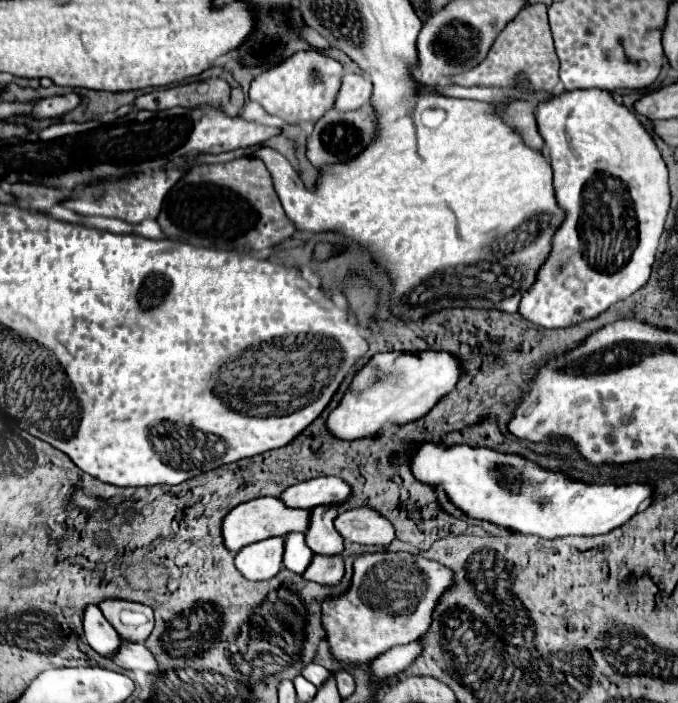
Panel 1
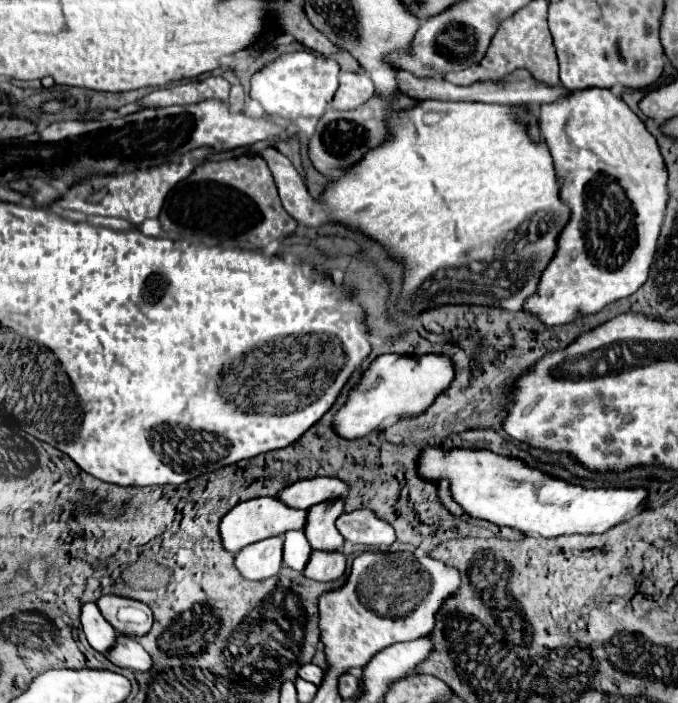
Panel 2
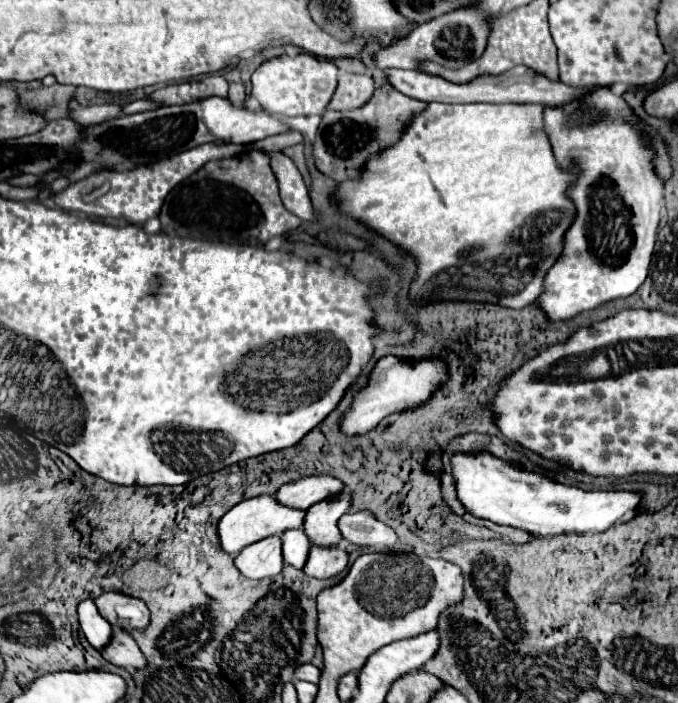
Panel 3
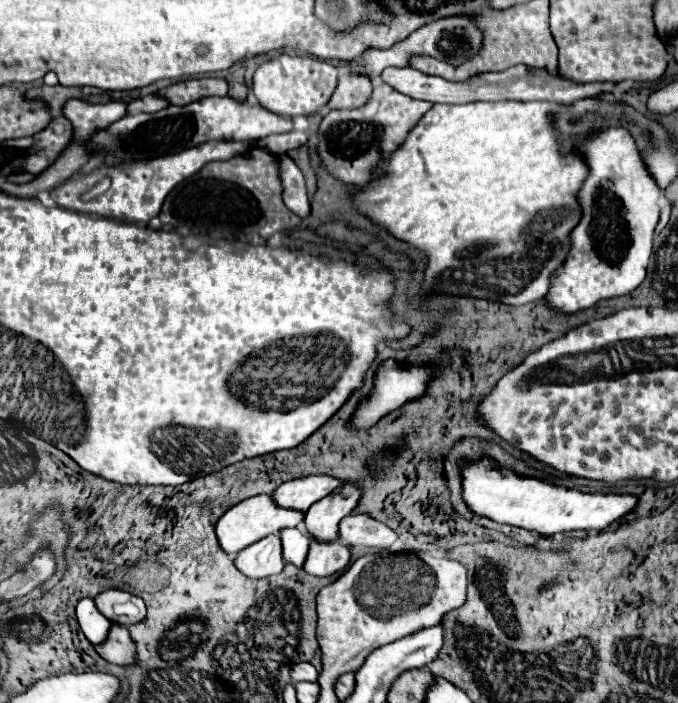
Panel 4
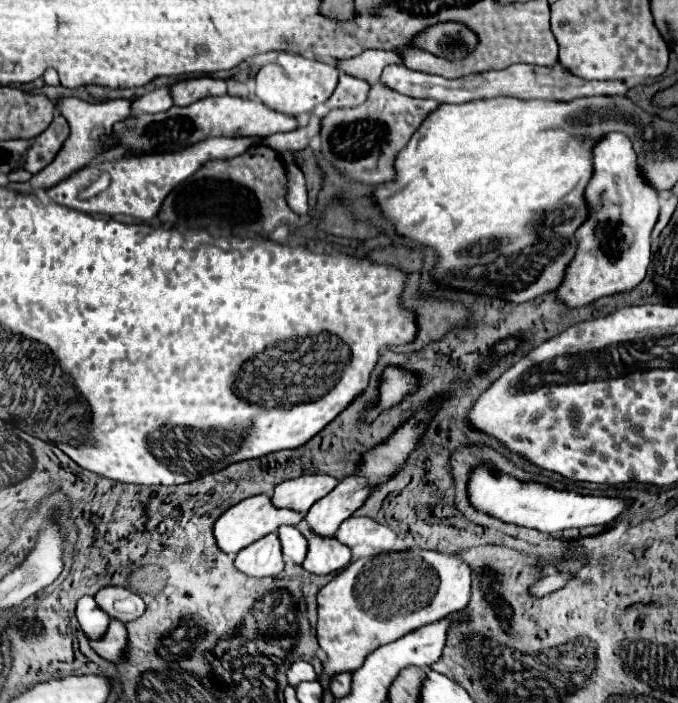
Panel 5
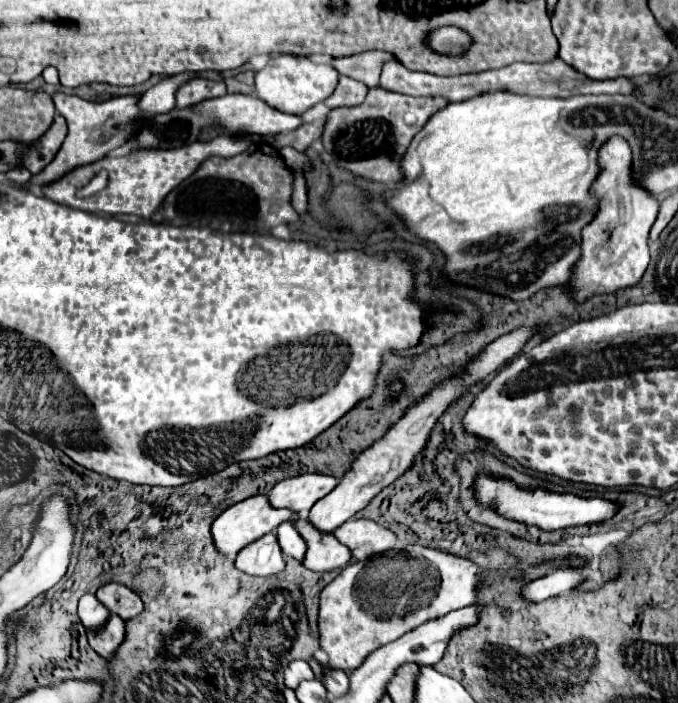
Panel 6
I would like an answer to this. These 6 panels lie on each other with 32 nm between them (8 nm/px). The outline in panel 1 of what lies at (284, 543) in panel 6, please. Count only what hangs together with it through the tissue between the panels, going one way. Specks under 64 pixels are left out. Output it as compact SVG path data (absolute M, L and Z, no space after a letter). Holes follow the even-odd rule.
M290 532L286 534L284 540L284 566L296 574L302 574L310 560L312 560L312 550L308 548L304 534L302 532Z

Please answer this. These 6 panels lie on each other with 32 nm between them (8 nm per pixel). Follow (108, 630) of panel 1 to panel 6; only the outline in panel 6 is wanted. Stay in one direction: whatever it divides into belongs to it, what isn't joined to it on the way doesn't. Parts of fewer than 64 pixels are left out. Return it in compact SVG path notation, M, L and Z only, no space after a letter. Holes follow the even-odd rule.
M86 594L80 598L78 616L86 630L100 628L100 624L104 624L104 620L108 620L108 614L110 614L108 608L94 594Z

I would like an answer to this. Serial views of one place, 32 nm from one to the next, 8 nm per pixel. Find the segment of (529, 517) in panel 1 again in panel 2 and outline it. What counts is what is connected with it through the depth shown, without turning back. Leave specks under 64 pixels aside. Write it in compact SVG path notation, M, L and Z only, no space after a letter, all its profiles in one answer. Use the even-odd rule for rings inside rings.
M428 448L428 452L420 456L420 476L432 482L440 482L446 476L454 500L470 516L490 520L498 526L510 526L524 534L540 534L544 538L564 534L602 534L632 518L648 496L644 488L588 490L572 486L526 466L522 460L508 460L484 450L468 452L456 448L444 452L442 448Z

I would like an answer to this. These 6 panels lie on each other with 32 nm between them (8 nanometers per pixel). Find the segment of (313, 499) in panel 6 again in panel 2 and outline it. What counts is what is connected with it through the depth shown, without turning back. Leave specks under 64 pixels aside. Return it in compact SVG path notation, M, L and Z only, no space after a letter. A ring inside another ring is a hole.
M316 476L298 480L278 492L278 500L284 502L290 508L302 508L308 510L314 504L336 500L348 492L348 486L338 478L328 476Z

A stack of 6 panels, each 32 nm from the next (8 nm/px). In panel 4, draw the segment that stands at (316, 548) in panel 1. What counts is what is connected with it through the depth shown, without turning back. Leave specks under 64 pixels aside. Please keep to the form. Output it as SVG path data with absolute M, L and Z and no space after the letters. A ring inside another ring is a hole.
M342 482L336 492L306 512L306 530L316 540L338 540L338 524L358 506L362 490L352 482Z

